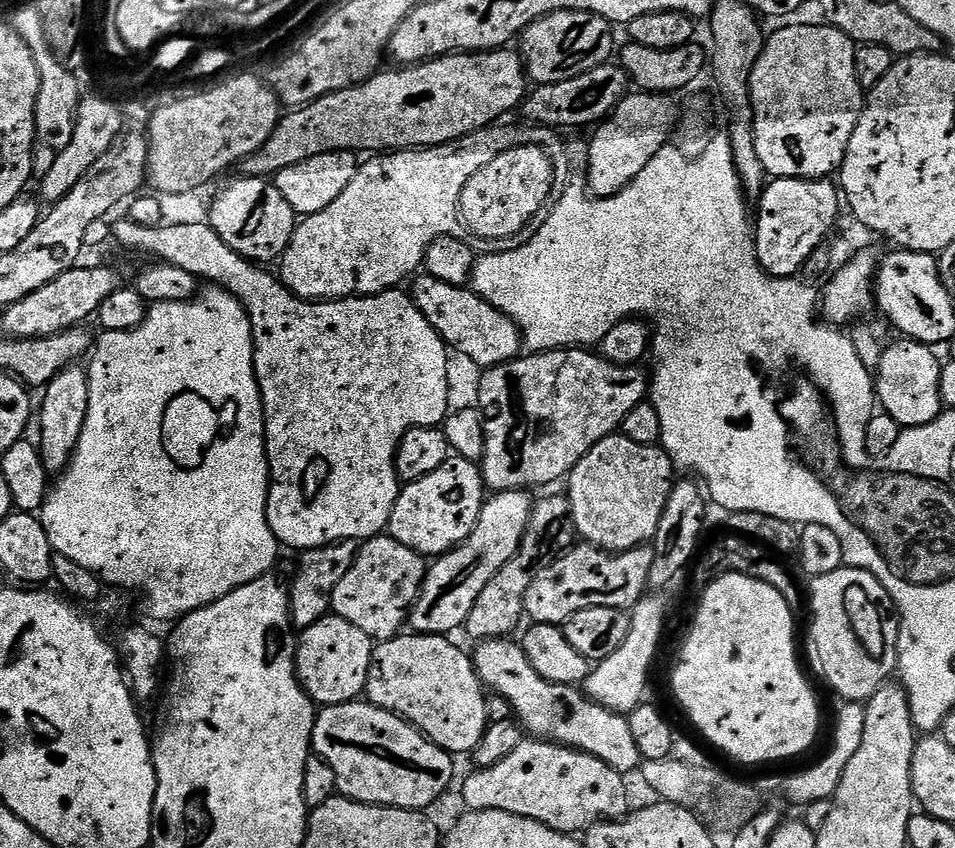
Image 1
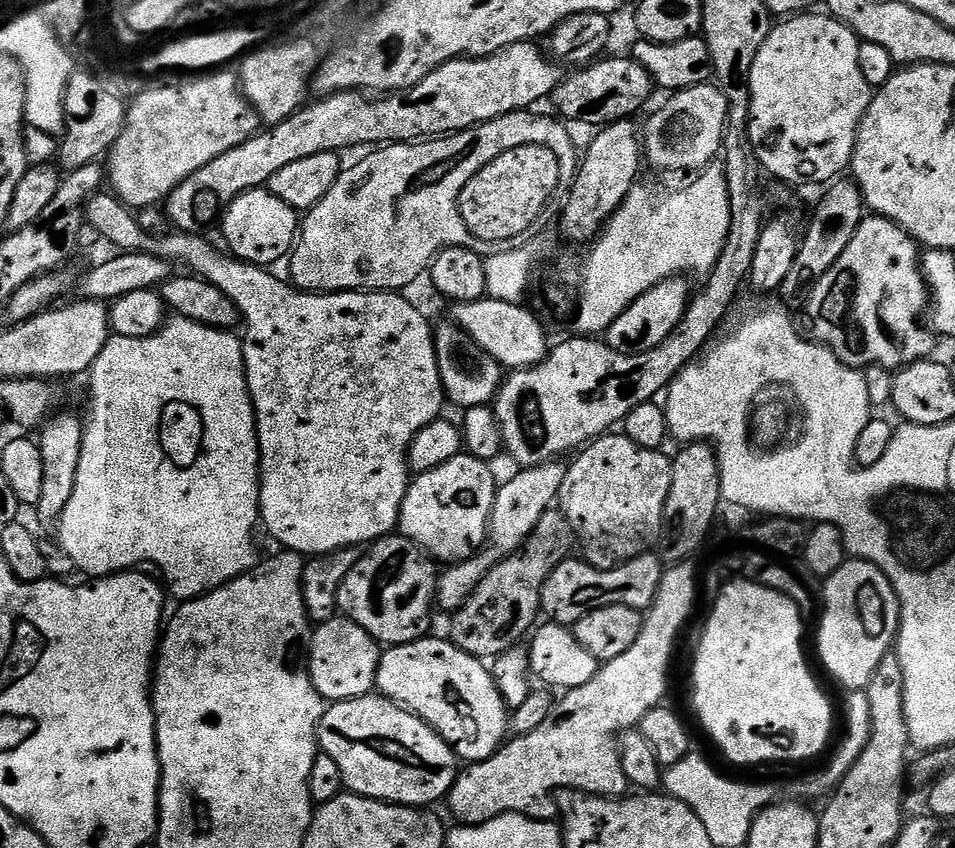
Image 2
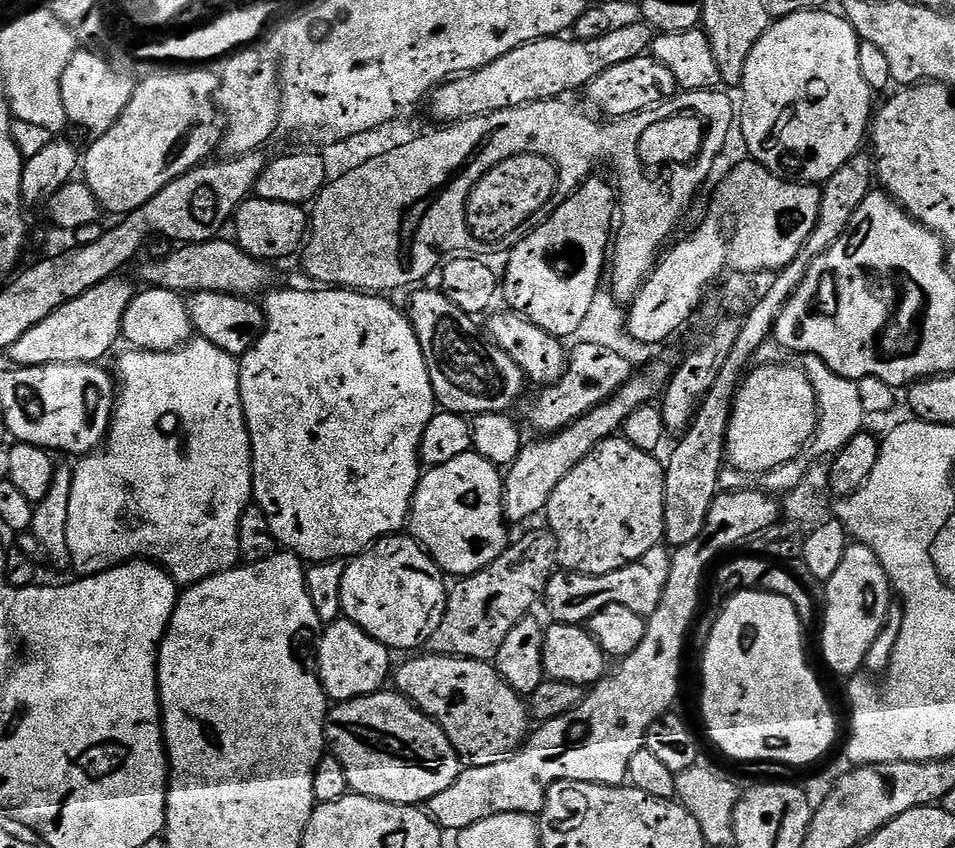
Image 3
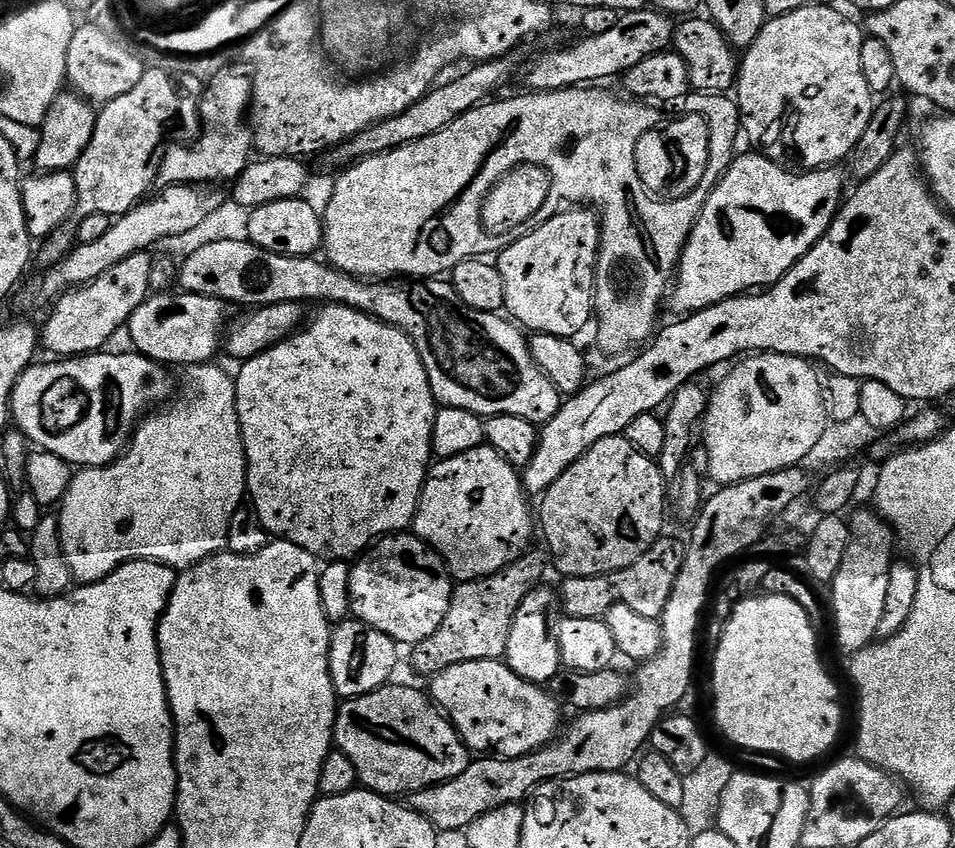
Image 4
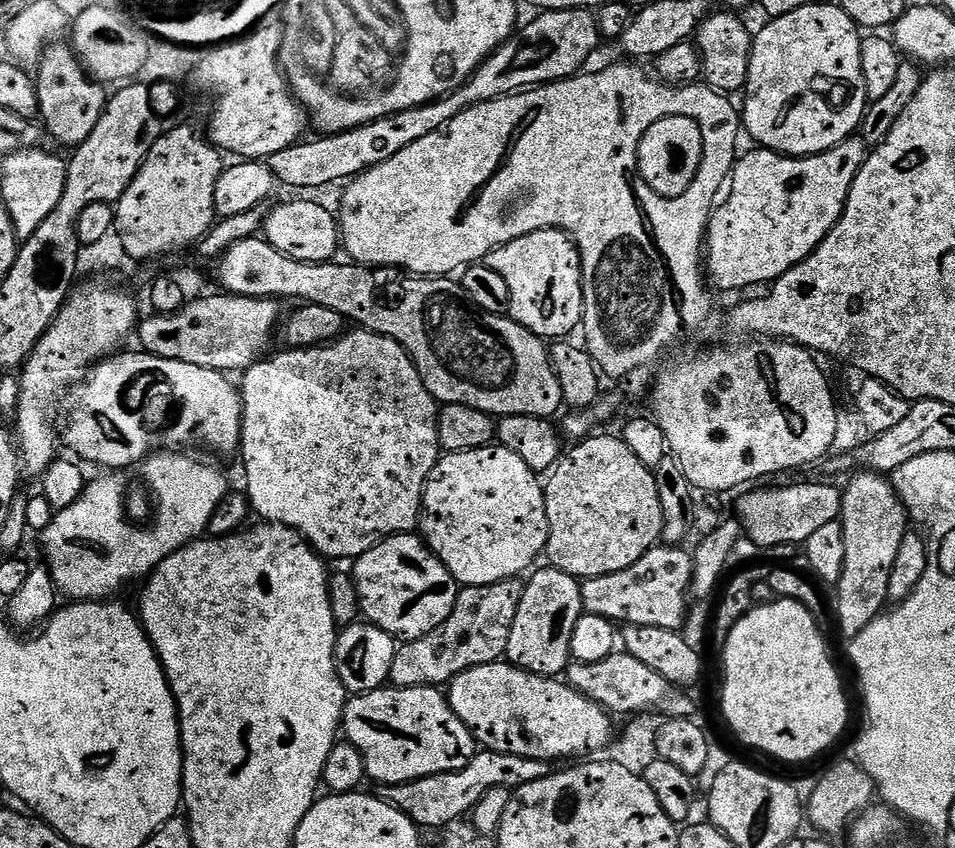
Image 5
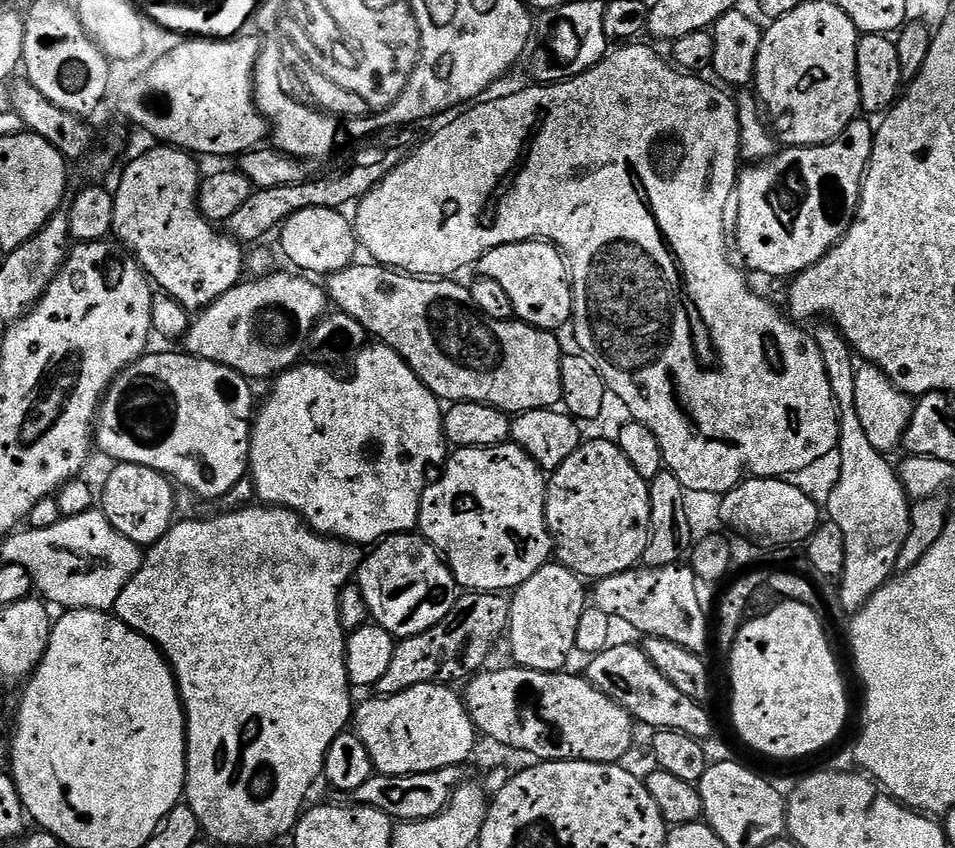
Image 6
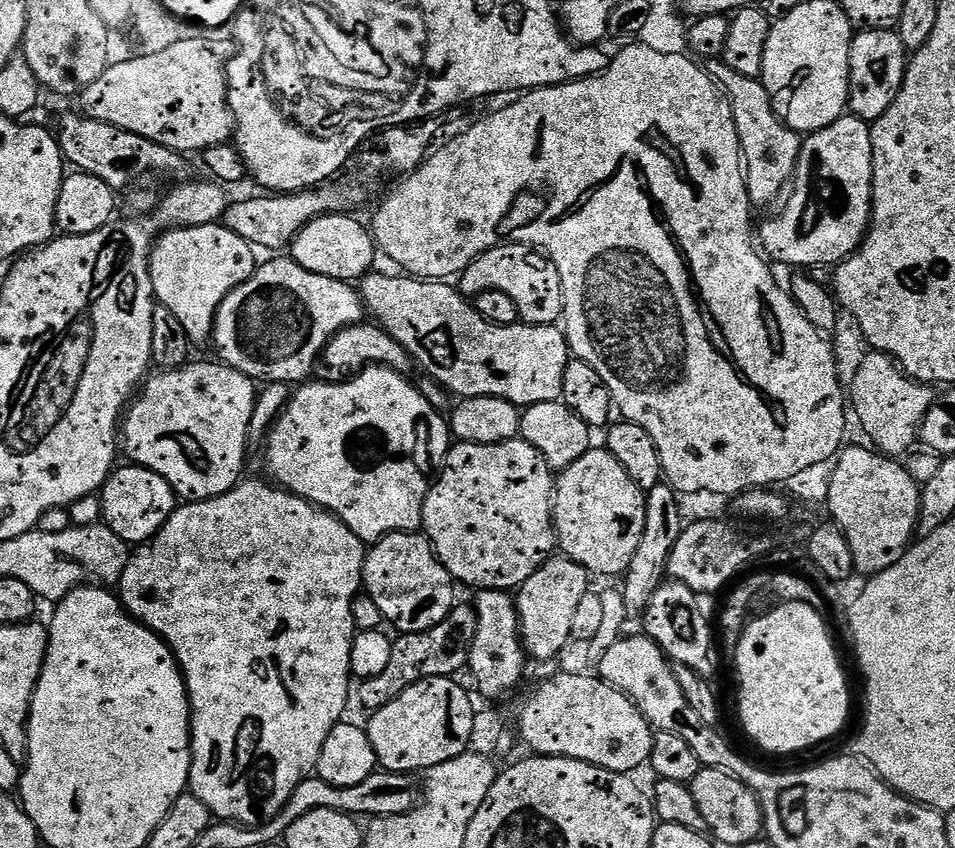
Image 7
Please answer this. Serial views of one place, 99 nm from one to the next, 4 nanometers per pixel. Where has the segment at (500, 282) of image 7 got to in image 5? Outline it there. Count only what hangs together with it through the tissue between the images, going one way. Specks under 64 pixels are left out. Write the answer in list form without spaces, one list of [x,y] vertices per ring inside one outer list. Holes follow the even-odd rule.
[[[543,228],[537,232],[526,234],[522,238],[514,238],[514,242],[503,244],[501,248],[486,257],[490,270],[502,274],[506,287],[510,290],[510,316],[517,320],[526,330],[535,336],[549,338],[568,338],[572,331],[581,327],[584,319],[584,279],[580,265],[580,251],[572,237],[560,228]]]

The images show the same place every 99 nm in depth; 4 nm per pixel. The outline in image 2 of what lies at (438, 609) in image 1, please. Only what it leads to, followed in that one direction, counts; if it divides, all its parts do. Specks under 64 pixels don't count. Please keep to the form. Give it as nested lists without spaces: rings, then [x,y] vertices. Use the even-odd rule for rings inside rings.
[[[551,460],[549,464],[520,468],[517,476],[510,477],[505,484],[503,481],[497,487],[492,517],[488,519],[490,543],[468,560],[445,567],[439,573],[434,601],[437,609],[441,608],[445,614],[451,614],[462,607],[468,595],[478,586],[478,582],[486,578],[488,571],[499,560],[505,560],[527,542],[528,535],[538,526],[538,518],[542,518],[542,514],[546,514],[557,503],[565,471],[565,465],[560,460]]]

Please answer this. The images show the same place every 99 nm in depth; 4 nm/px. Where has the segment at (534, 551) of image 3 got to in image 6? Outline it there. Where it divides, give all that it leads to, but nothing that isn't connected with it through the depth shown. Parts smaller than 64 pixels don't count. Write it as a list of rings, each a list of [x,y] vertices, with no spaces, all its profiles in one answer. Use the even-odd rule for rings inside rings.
[[[465,591],[457,599],[456,608],[438,622],[430,630],[426,630],[417,636],[411,636],[397,643],[394,654],[390,658],[390,666],[386,669],[386,674],[374,685],[374,692],[377,697],[393,696],[402,690],[410,690],[414,686],[423,684],[447,684],[455,685],[455,680],[461,682],[477,675],[485,667],[488,655],[496,648],[496,643],[502,640],[502,637],[508,630],[508,605],[509,597],[495,592],[470,592]]]

